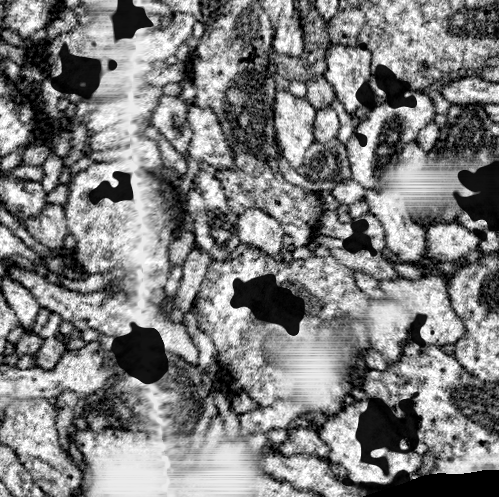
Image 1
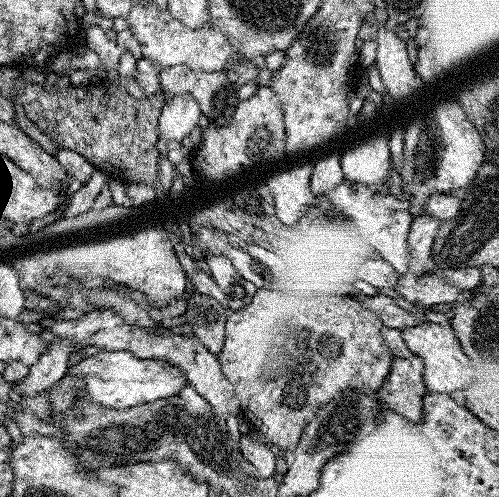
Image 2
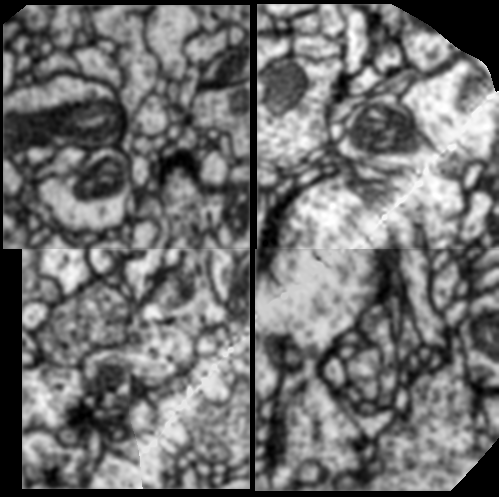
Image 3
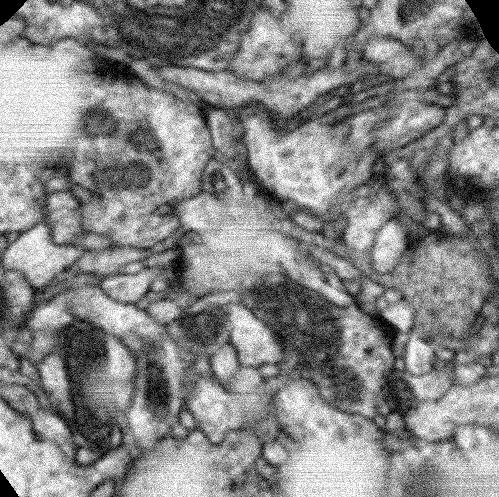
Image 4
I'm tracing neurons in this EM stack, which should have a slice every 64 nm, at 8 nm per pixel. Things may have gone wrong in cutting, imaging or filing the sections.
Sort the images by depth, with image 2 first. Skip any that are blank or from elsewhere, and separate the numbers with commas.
2, 4, 1, 3

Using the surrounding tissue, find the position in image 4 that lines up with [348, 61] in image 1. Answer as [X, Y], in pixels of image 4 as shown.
[228, 422]

